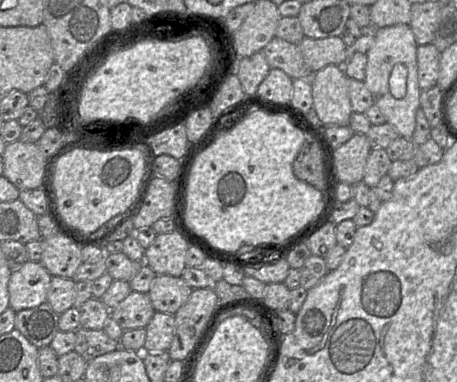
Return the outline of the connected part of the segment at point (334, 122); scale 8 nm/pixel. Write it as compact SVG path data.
M327 65L310 77L313 108L324 126L348 126L353 113L350 78L343 66Z

